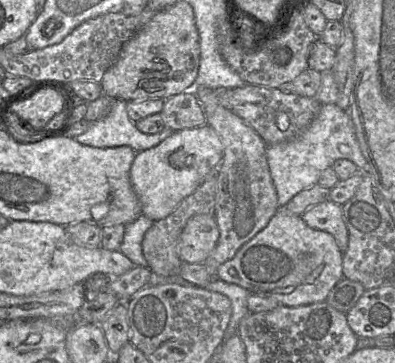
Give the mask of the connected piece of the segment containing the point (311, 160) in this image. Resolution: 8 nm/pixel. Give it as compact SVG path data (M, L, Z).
M322 104L319 114L311 124L296 138L273 145L267 145L267 160L271 177L278 197L278 209L286 204L300 191L317 184L320 174L326 168L332 168L333 163L339 159L352 161L362 173L367 172L367 162L360 150L355 133L355 126L348 111L334 104Z

